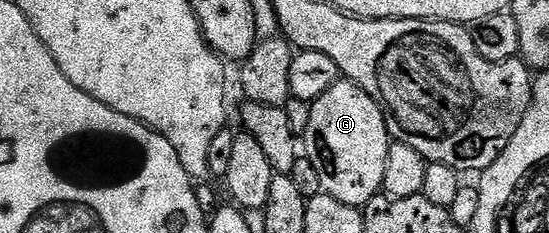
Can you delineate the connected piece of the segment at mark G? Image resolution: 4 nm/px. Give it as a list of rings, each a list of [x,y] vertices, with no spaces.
[[[344,78],[327,90],[318,100],[309,105],[310,121],[303,133],[303,152],[315,166],[319,174],[321,191],[331,198],[339,198],[339,202],[347,202],[347,206],[364,209],[381,191],[383,170],[387,166],[387,154],[391,137],[385,125],[386,115],[378,101],[369,96],[353,81]]]

